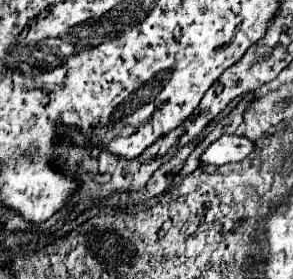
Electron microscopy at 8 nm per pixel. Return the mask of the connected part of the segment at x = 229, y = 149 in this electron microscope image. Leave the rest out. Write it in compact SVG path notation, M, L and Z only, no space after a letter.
M221 135L217 141L213 141L201 155L201 163L205 165L227 165L235 161L243 161L251 151L255 151L255 145L241 137L241 135Z

